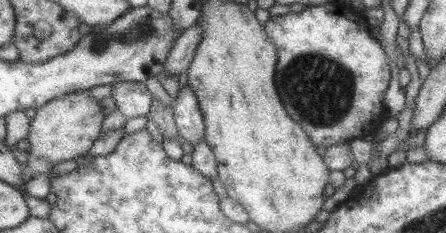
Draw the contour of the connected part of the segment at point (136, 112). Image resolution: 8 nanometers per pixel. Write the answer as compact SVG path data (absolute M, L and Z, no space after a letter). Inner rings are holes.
M119 82L112 85L110 97L114 99L116 109L126 120L138 116L148 116L151 95L144 83Z

